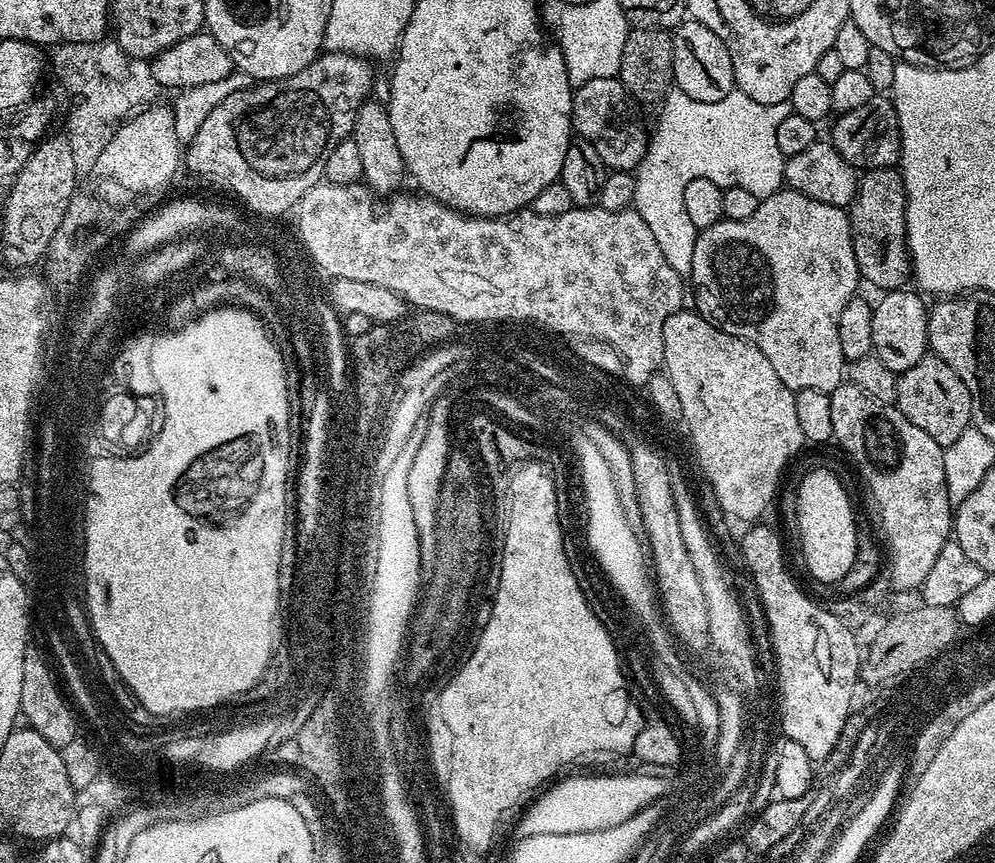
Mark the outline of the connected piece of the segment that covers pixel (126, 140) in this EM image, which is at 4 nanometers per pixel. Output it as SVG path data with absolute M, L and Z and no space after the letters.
M159 106L145 107L135 113L131 118L124 120L116 128L110 142L106 143L102 156L96 163L96 172L99 174L110 174L114 170L112 164L118 164L118 176L116 180L124 180L128 188L156 188L156 184L164 184L164 180L177 179L176 171L182 168L182 145L175 133L175 114L171 107L158 108Z

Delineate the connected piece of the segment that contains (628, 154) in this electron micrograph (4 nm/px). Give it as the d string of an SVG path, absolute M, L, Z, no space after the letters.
M617 77L597 78L586 82L581 88L575 89L572 94L572 127L575 135L581 140L590 142L594 150L598 150L598 158L602 158L605 168L614 172L635 173L645 154L648 153L649 129L644 129L640 116L636 113L637 105L634 99L624 88L623 82Z

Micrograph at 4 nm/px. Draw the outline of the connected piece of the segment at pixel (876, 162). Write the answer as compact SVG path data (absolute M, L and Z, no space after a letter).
M877 94L870 102L849 112L841 112L831 121L830 142L857 170L890 168L900 163L900 123L896 105L887 95Z

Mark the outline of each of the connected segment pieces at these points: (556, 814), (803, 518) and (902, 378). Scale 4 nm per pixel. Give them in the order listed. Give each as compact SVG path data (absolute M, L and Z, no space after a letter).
M623 775L572 776L569 780L557 779L551 786L545 787L525 808L518 821L519 835L526 837L534 834L582 834L594 830L610 830L610 826L618 826L626 822L626 818L634 818L634 814L638 814L646 806L665 799L664 778Z
M812 468L800 480L796 488L796 524L800 527L800 548L804 551L804 564L808 572L820 584L839 585L840 579L854 563L858 545L856 536L856 512L844 484L828 468Z
M935 354L925 355L923 360L918 361L910 370L899 373L896 377L898 382L898 394L896 395L895 407L900 409L901 414L910 418L918 430L926 430L934 442L938 442L941 448L949 448L972 424L972 399L970 390L966 390L966 382L946 366Z

